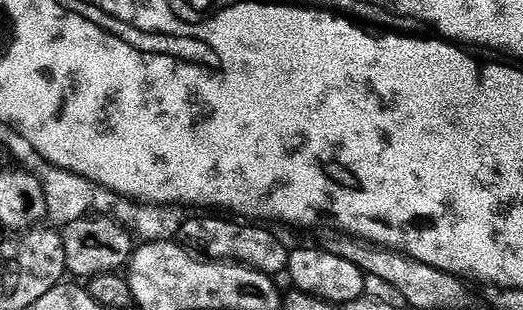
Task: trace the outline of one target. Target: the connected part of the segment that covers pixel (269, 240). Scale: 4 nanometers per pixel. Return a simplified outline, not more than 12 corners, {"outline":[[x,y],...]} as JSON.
{"outline":[[225,216],[182,221],[176,241],[202,259],[285,274],[290,247]]}

